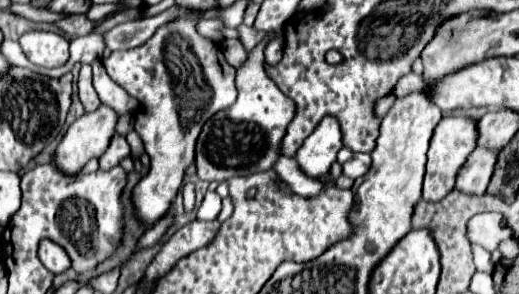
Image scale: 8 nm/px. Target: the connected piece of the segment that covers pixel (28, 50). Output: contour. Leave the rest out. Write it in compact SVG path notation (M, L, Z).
M32 30L20 38L20 46L32 64L56 68L68 62L68 40L60 34Z

